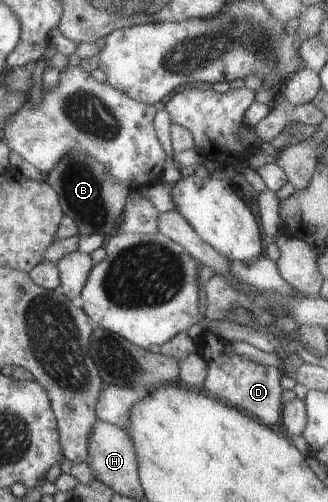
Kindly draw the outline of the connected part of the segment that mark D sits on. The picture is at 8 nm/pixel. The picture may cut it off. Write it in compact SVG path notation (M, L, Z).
M213 328L204 330L201 337L195 340L195 343L198 349L196 353L201 355L207 364L203 391L226 404L236 407L248 416L258 419L266 426L275 425L281 419L284 408L281 393L284 389L281 388L279 379L283 374L282 369L260 364L238 354L232 343Z

